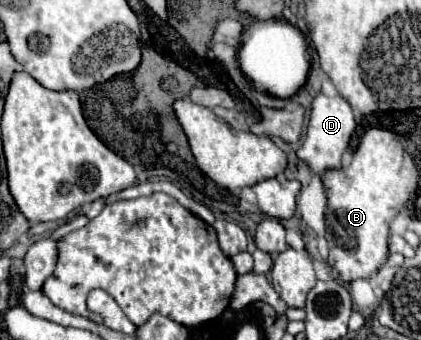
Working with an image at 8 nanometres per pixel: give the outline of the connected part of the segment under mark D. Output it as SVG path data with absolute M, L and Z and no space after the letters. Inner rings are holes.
M320 93L312 103L312 115L310 115L306 139L304 139L302 147L296 151L296 155L318 177L322 177L330 169L340 169L342 155L348 149L348 143L350 143L354 129L356 129L356 121L352 117L352 107L346 103L346 99L342 99L340 95L326 97Z

